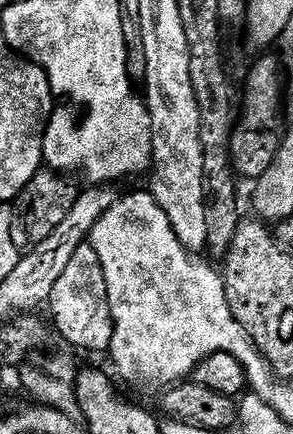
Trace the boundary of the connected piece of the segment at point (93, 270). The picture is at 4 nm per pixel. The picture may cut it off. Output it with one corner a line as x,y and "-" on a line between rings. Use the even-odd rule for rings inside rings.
91,244
77,247
73,259
69,259
61,279
57,279
53,287
50,309
54,332
56,329
60,333
58,336
76,350
88,349
91,353
103,354
110,350
113,339
113,315
109,309
105,271
101,259
97,257
97,251
93,251

